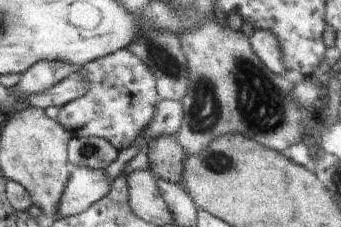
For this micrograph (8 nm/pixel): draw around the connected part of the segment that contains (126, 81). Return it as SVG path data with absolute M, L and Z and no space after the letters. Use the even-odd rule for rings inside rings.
M127 48L89 61L78 71L85 79L85 95L59 108L56 120L71 137L95 136L106 139L118 152L131 147L145 131L160 100L155 76L144 61Z

